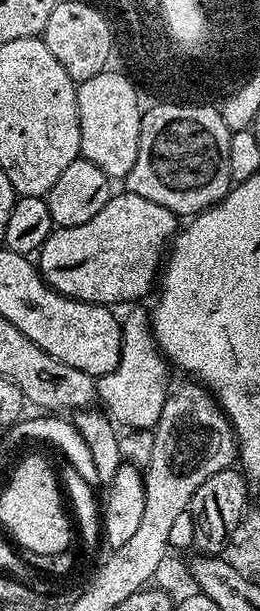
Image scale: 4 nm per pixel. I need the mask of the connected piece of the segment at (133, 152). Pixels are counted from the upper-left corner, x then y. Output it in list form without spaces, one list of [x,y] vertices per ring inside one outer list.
[[[119,69],[102,71],[89,81],[78,84],[77,109],[81,121],[81,145],[79,150],[82,158],[93,161],[99,169],[112,177],[125,177],[129,169],[133,169],[133,161],[137,161],[137,149],[141,137],[141,121],[143,120],[144,108],[139,107],[139,91],[131,84],[127,75],[122,75]]]

